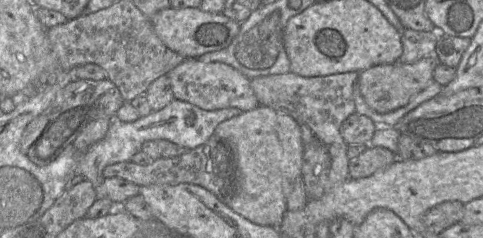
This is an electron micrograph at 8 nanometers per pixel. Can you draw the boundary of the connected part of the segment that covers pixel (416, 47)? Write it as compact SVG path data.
M438 27L430 32L405 29L401 36L403 53L398 62L411 64L435 55L436 44L444 35L446 34Z

